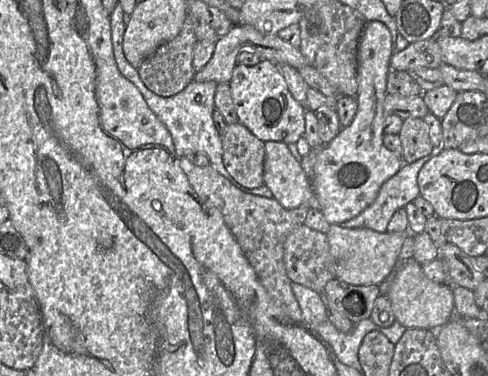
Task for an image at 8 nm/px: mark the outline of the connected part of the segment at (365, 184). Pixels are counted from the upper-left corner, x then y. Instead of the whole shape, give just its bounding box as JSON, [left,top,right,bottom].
[310,21,404,225]

